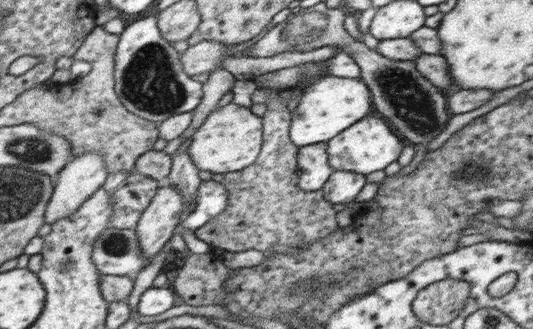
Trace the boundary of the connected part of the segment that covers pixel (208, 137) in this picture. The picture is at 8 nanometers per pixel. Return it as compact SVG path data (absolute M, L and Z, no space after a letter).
M228 103L224 107L215 109L192 136L188 147L193 161L199 170L207 170L214 174L238 172L252 166L259 157L264 145L264 118L256 116L250 107Z

